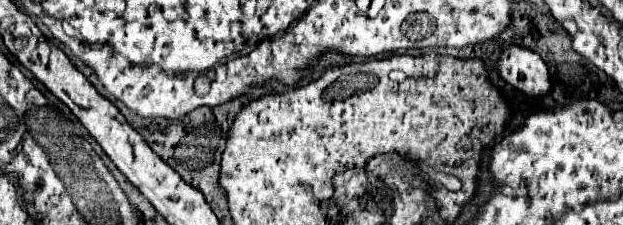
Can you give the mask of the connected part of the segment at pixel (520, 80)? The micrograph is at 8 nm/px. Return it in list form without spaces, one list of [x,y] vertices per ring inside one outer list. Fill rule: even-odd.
[[[510,45],[500,53],[496,71],[506,83],[530,97],[542,97],[552,89],[550,73],[542,57],[520,45]]]

